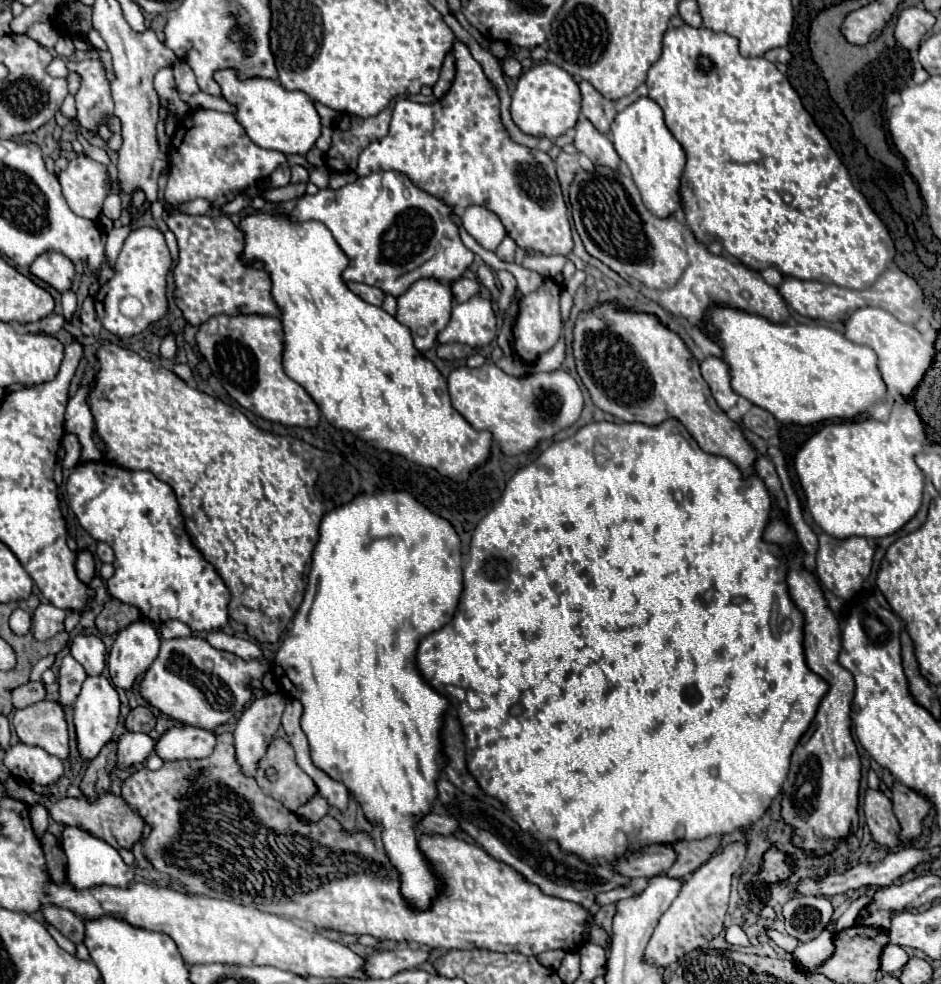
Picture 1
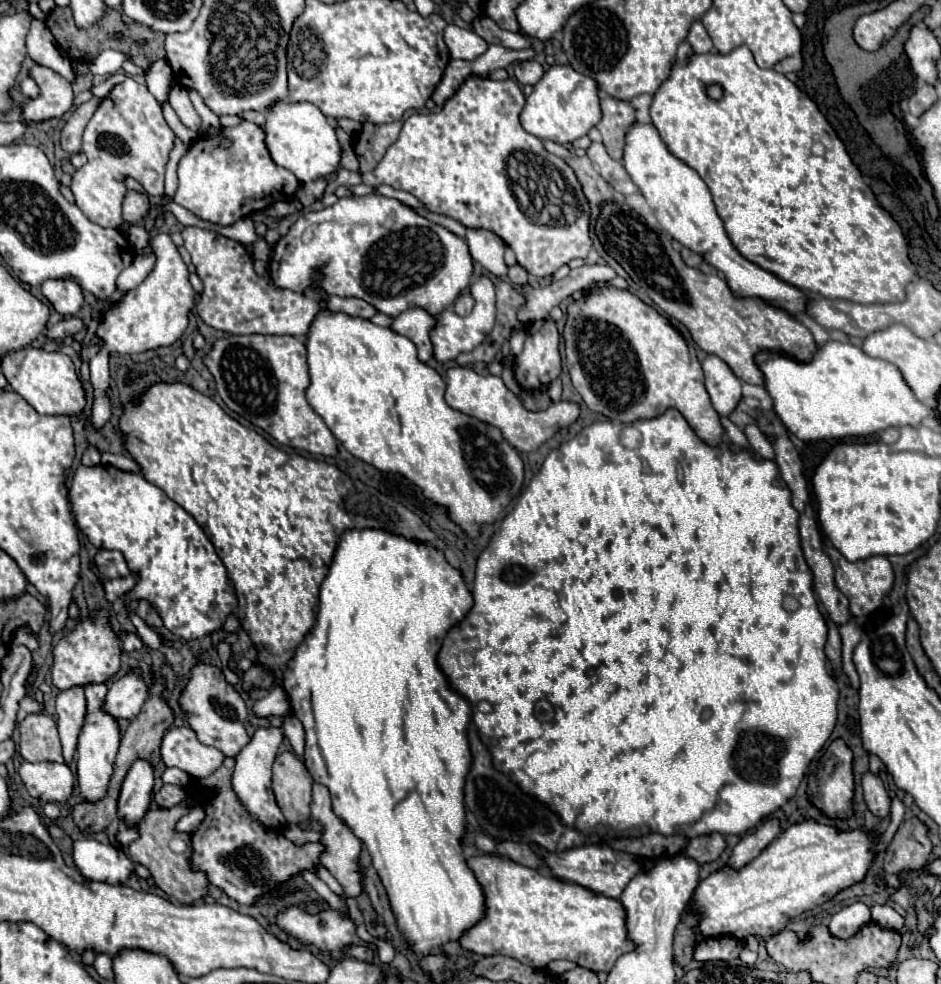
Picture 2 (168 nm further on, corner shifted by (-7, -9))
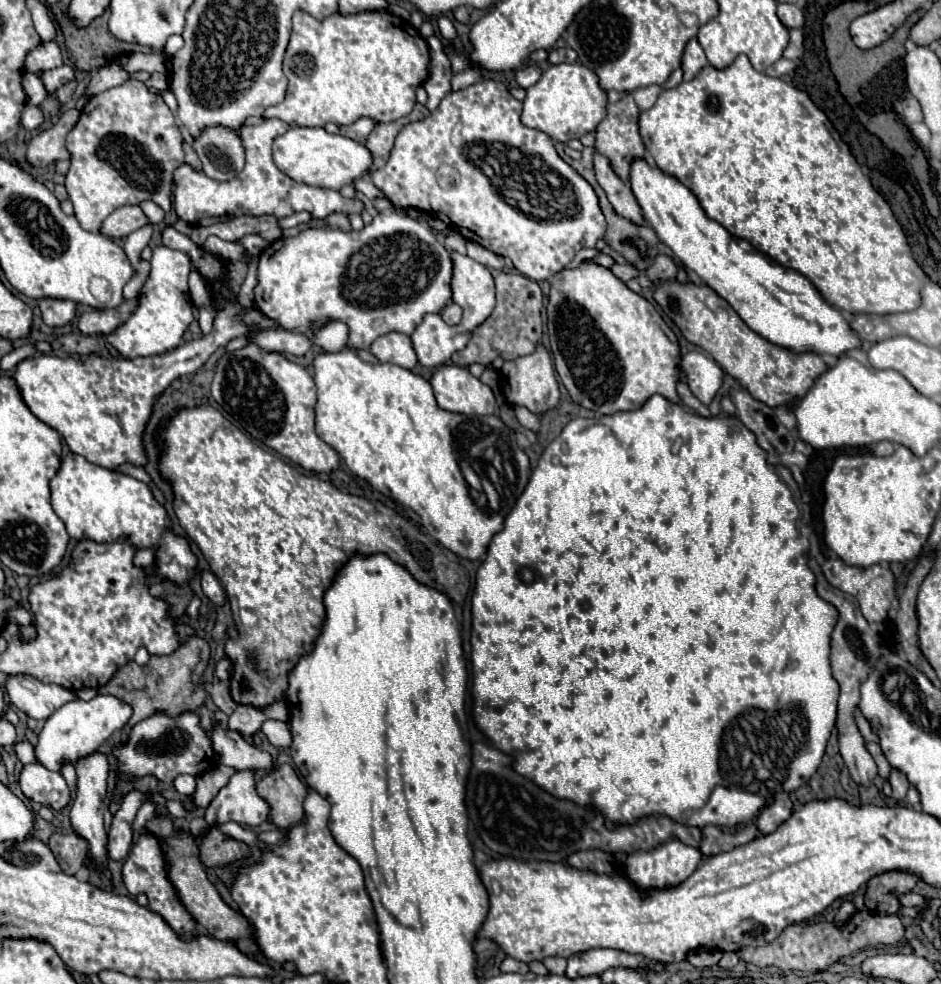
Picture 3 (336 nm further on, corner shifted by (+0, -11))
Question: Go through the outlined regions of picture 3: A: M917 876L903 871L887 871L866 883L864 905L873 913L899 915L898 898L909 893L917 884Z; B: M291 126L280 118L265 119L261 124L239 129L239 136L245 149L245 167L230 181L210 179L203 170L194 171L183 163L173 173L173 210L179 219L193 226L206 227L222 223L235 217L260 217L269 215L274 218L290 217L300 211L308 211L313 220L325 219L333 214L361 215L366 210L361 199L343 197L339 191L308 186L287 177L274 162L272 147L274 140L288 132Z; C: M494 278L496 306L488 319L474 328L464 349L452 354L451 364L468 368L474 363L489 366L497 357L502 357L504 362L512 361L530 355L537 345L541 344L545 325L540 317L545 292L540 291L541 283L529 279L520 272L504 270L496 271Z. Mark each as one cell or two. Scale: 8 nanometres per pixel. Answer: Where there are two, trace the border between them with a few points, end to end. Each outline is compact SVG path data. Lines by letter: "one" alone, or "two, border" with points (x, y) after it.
A: one
B: one
C: one

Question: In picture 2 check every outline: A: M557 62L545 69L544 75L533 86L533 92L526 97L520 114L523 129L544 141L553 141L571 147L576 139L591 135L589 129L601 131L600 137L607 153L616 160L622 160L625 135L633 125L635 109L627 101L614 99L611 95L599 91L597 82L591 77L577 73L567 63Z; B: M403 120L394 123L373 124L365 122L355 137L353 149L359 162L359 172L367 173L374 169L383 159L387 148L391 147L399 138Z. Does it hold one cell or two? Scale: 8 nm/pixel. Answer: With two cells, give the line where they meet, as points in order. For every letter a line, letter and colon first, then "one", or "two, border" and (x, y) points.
A: two, border (599, 91), (597, 95), (601, 115), (595, 125), (595, 129)
B: one

